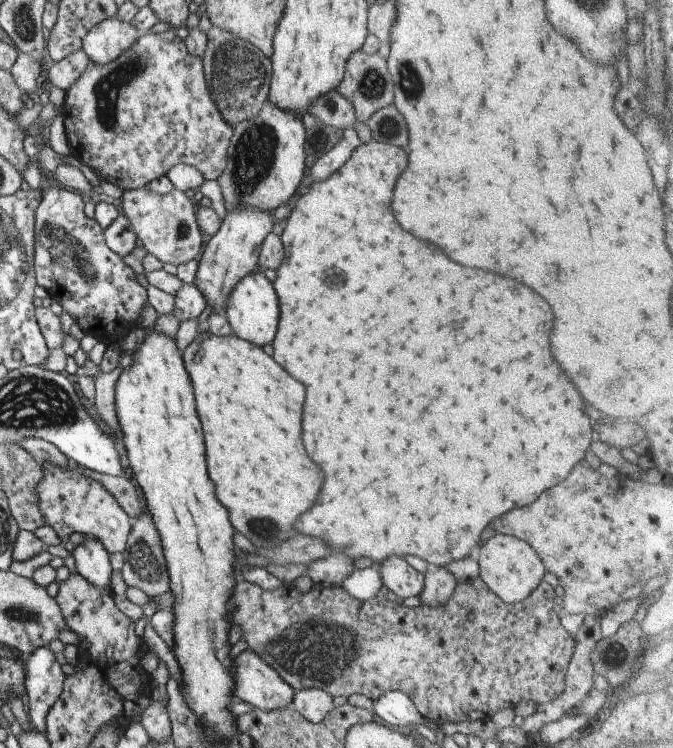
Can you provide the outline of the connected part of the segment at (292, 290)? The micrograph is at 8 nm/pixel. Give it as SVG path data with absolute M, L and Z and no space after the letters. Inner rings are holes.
M371 139L359 143L339 170L332 172L323 182L313 184L309 192L297 196L279 237L285 260L281 261L272 282L278 298L279 320L271 346L273 360L307 390L301 422L303 444L307 456L323 470L325 476L313 508L301 514L294 524L297 534L321 539L333 552L342 552L353 560L360 556L370 558L373 566L388 556L411 554L424 560L428 568L444 567L452 560L474 555L479 534L493 518L511 508L531 504L541 492L561 482L577 463L582 462L591 442L591 424L581 408L583 400L579 392L573 384L569 384L569 378L551 358L547 338L553 324L553 312L549 304L531 288L517 284L513 278L453 264L441 248L433 248L433 244L425 244L399 228L389 204L393 184L405 170L405 164L407 154L401 148Z

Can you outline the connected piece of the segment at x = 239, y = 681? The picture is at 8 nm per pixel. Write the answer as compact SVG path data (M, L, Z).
M249 649L241 652L233 660L234 686L232 694L235 694L239 700L249 703L251 706L270 711L282 709L285 704L292 701L294 690L271 668L258 654Z

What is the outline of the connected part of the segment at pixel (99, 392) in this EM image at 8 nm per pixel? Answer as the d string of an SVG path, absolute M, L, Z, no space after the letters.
M119 364L109 373L103 374L100 370L95 376L95 412L99 414L99 418L107 424L107 428L113 432L119 432L119 423L116 417L114 407L114 386L117 382L117 377L122 373L122 368Z

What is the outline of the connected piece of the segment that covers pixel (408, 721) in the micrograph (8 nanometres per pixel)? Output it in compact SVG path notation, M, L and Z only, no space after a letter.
M387 691L373 701L374 713L389 726L402 729L416 728L425 732L423 720L409 695L403 691Z

